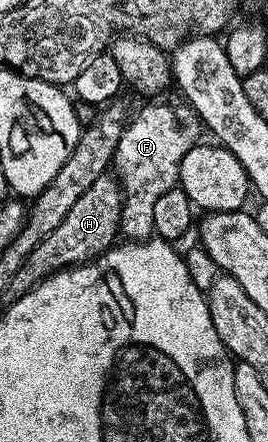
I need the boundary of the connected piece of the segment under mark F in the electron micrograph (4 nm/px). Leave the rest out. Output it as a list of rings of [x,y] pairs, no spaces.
[[[161,101],[146,102],[149,104],[134,119],[132,116],[128,120],[111,164],[123,195],[119,231],[129,241],[144,241],[154,234],[155,204],[163,193],[167,193],[167,189],[178,186],[180,162],[191,146],[188,133],[181,128],[172,109],[165,103],[157,102]]]

